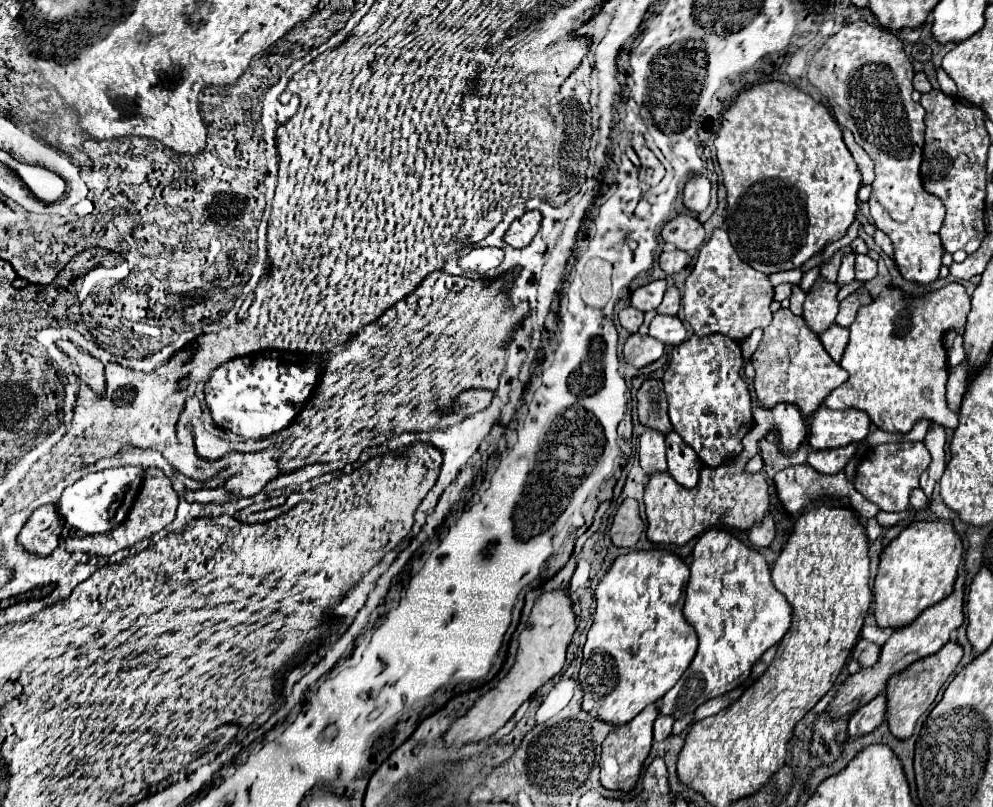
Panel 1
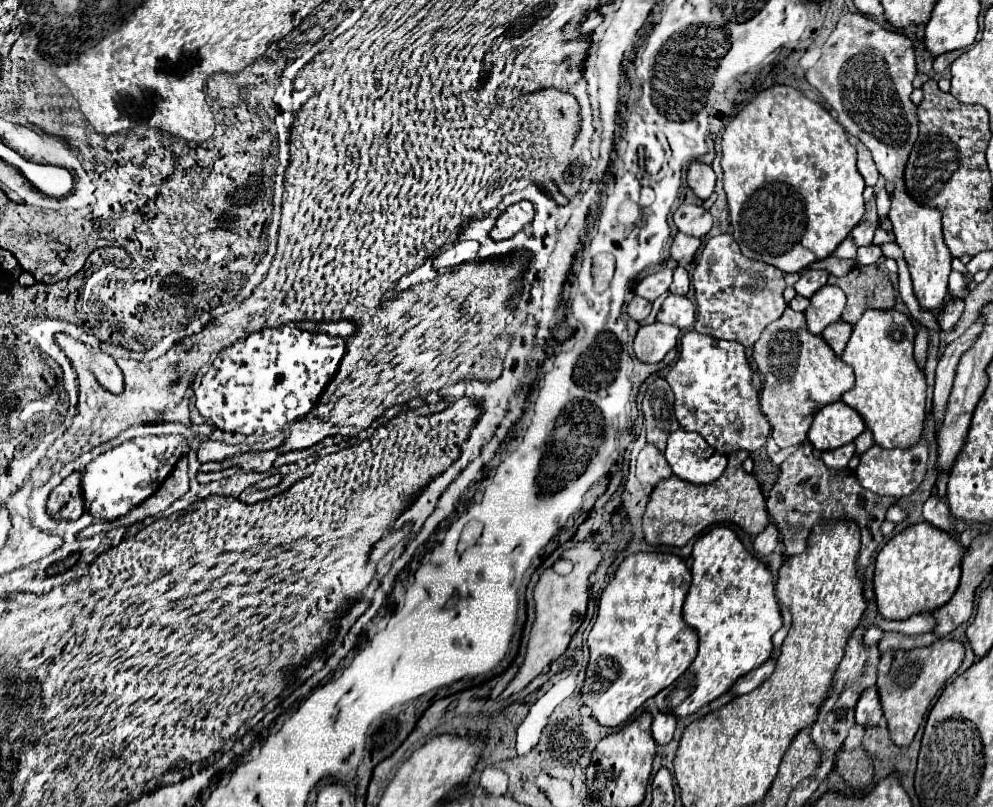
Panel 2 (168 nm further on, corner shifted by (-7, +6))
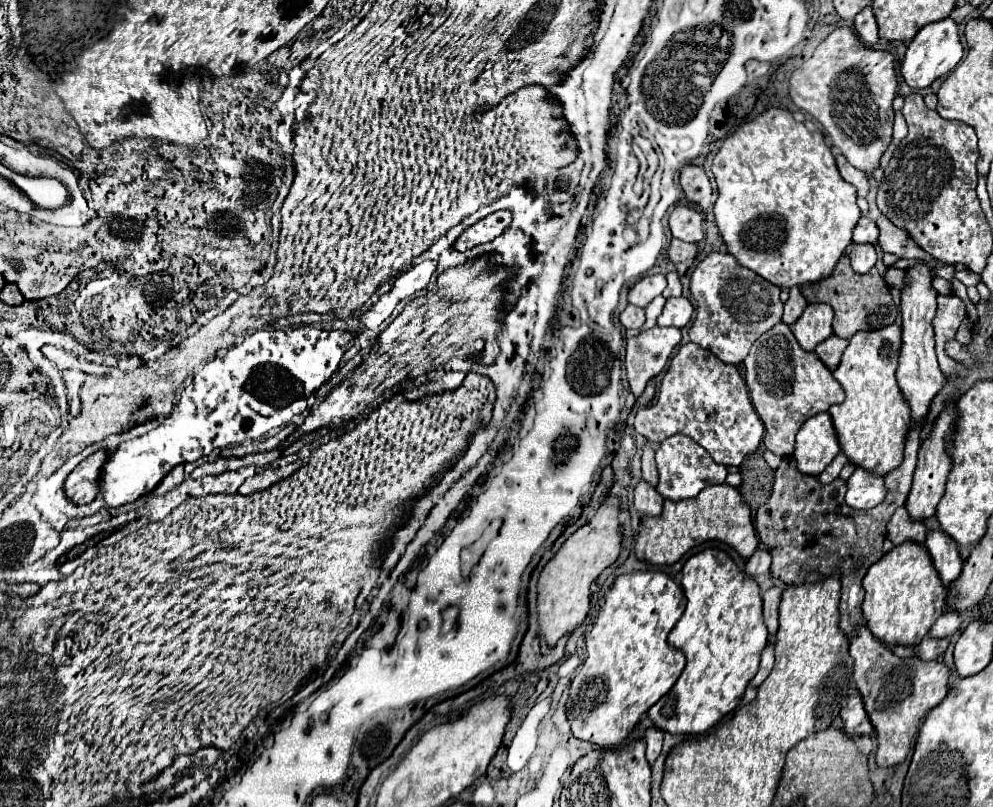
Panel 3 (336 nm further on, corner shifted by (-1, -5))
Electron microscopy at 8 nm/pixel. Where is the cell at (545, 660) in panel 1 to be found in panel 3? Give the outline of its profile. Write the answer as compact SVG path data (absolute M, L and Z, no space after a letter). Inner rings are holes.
M607 495L597 513L591 521L579 527L557 551L557 555L545 565L541 571L537 589L539 601L539 637L545 641L547 647L553 647L567 631L573 631L577 625L583 623L589 601L591 601L591 583L599 577L599 573L613 565L619 557L621 549L621 525L619 525L619 505L621 499L617 495Z

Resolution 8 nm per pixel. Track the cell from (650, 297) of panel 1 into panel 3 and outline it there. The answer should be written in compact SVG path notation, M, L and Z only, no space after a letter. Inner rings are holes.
M665 275L643 277L643 279L639 279L631 287L631 291L629 291L629 303L633 303L635 307L647 307L657 295L663 293L665 287L667 287Z

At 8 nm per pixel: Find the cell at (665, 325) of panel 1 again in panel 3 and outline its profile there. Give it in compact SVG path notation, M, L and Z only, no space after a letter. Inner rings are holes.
M669 297L661 317L657 319L657 325L673 325L673 327L683 329L685 325L689 325L691 317L693 317L693 305L689 299Z

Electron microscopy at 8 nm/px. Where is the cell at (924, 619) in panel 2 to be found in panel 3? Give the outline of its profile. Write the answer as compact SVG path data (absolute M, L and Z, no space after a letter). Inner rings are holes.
M955 609L945 611L945 613L935 621L935 625L931 627L929 635L933 635L933 637L951 637L951 635L961 627L961 623L963 623L963 615L961 615L959 611L955 611Z

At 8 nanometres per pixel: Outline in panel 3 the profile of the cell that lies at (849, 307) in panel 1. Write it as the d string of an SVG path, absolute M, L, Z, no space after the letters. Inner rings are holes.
M841 257L831 277L815 283L815 285L803 285L801 287L803 297L809 303L827 303L831 305L835 317L833 317L833 333L843 339L851 339L857 331L875 331L883 329L891 323L895 323L897 309L891 299L889 287L885 279L879 275L879 271L873 267L869 273L859 275L851 269L849 257Z

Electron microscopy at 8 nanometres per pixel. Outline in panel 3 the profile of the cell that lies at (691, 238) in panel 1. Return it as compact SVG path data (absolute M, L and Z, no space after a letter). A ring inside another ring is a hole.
M677 205L669 217L669 227L673 237L689 243L699 243L705 237L701 221L703 221L703 215L699 211Z

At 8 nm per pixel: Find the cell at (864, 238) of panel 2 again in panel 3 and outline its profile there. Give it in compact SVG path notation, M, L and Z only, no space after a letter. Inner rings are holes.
M861 217L853 233L853 243L875 243L877 237L879 237L879 229L875 221L871 221L869 217Z

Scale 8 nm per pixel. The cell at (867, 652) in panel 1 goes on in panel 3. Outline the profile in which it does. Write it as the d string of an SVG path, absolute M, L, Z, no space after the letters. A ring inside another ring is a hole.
M925 635L923 641L915 647L915 651L917 651L919 659L923 659L923 661L933 661L933 659L937 659L937 657L941 657L941 655L945 653L947 645L949 645L947 639L935 639L935 637Z

